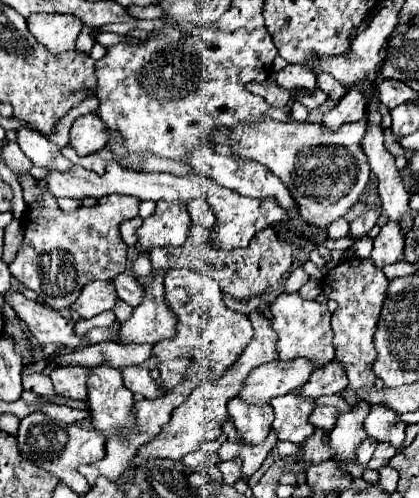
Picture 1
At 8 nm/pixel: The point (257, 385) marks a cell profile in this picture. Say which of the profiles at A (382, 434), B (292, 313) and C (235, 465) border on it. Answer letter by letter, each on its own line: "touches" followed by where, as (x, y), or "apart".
A: apart
B: touches (301, 357)
C: apart

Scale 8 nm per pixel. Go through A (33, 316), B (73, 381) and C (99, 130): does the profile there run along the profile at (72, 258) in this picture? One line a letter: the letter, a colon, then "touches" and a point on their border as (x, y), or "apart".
A: touches (51, 307)
B: apart
C: apart

